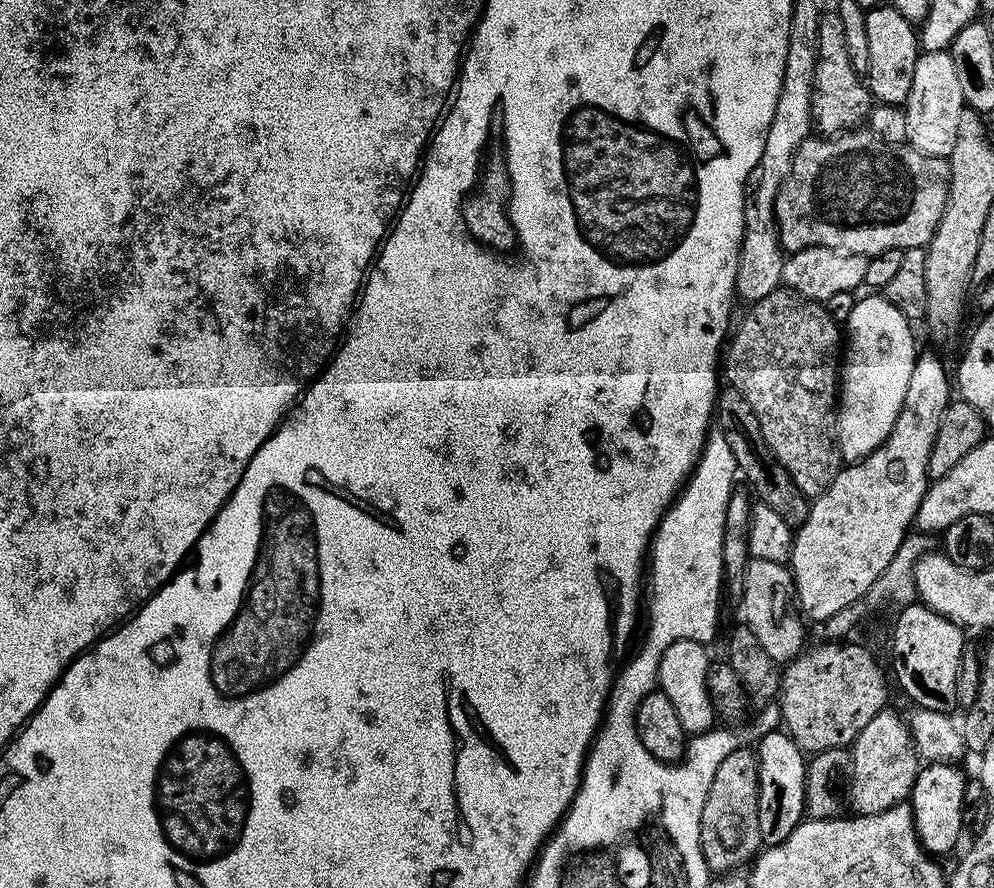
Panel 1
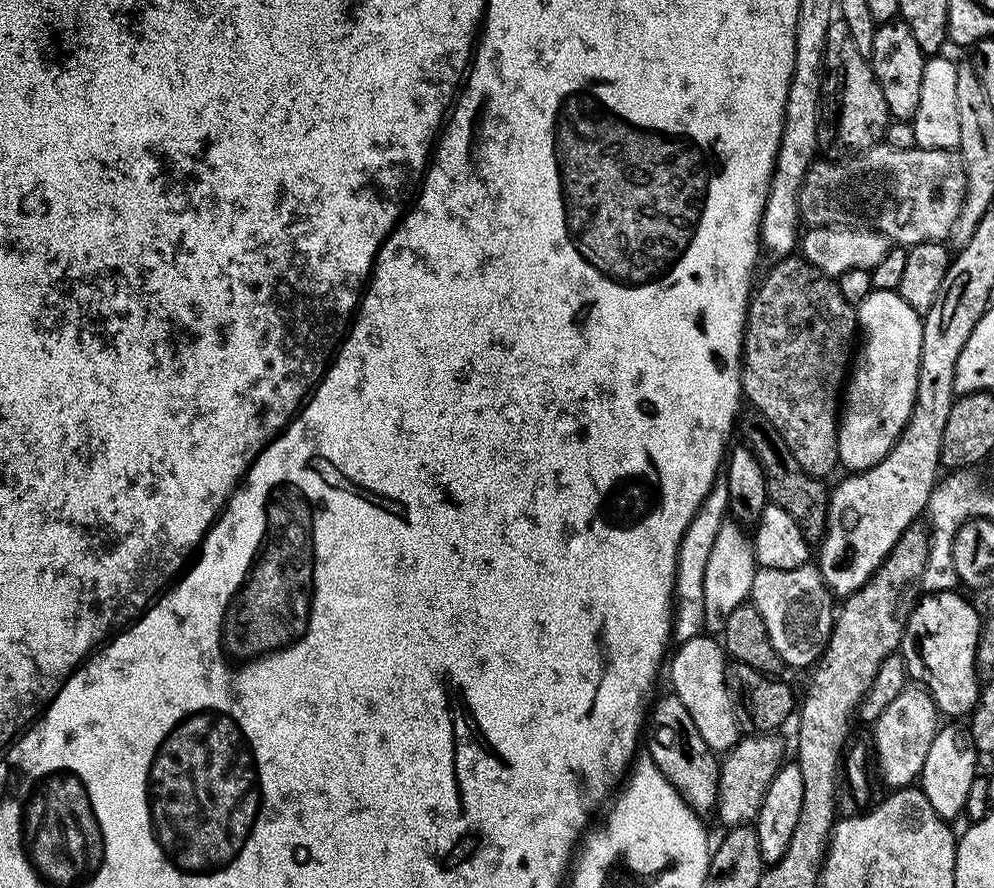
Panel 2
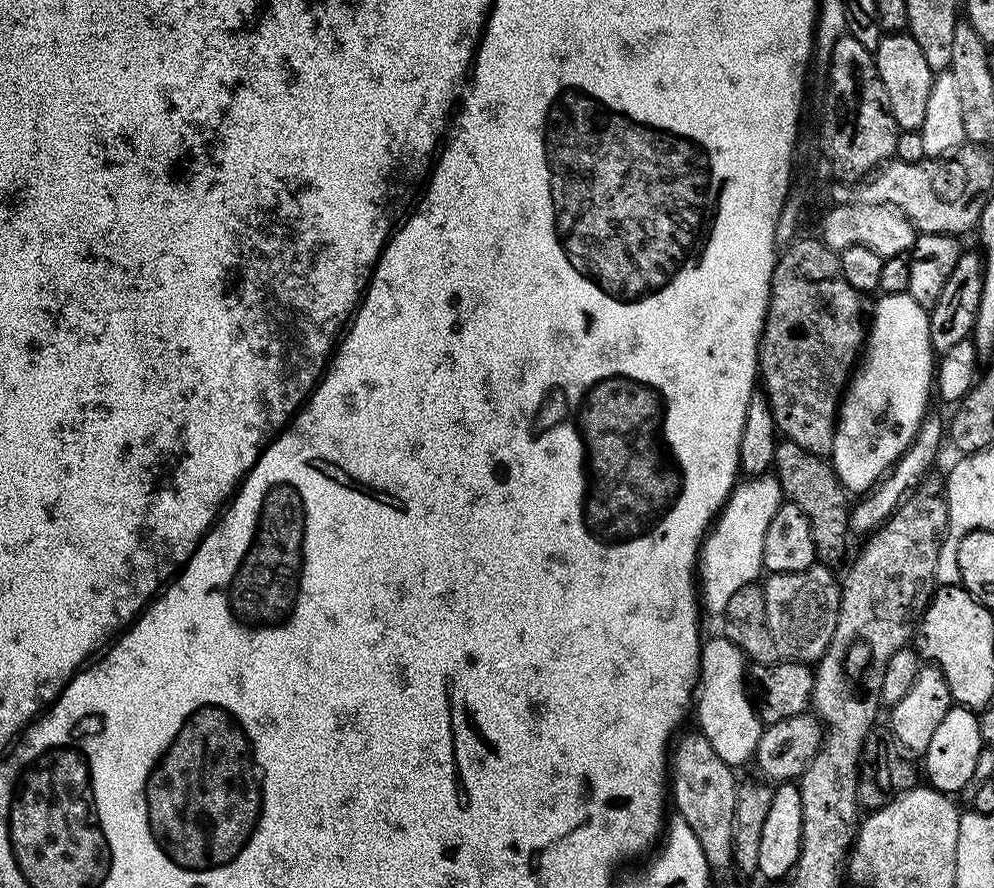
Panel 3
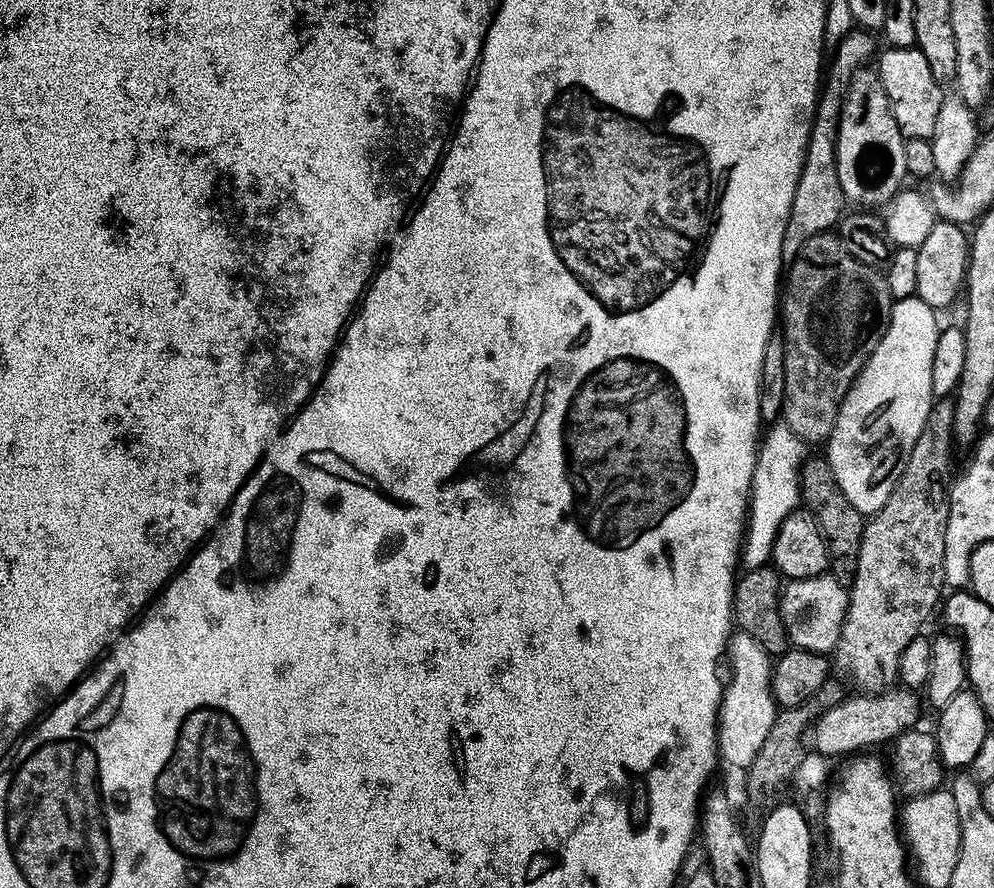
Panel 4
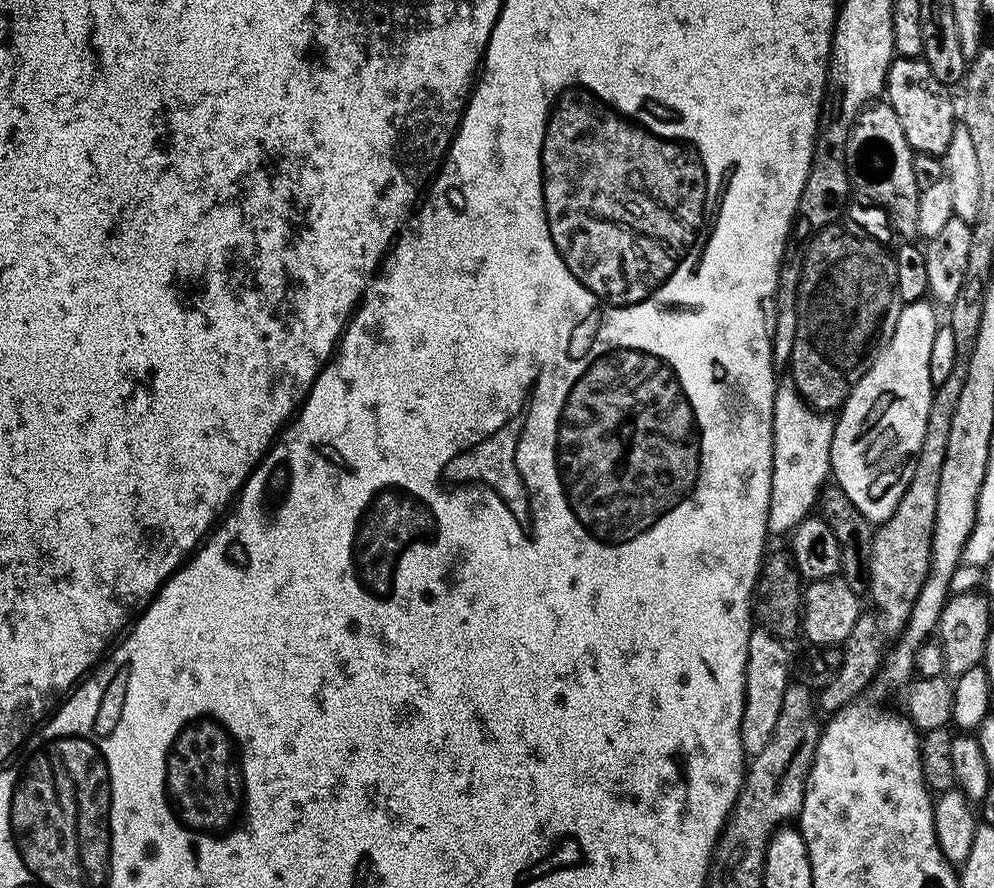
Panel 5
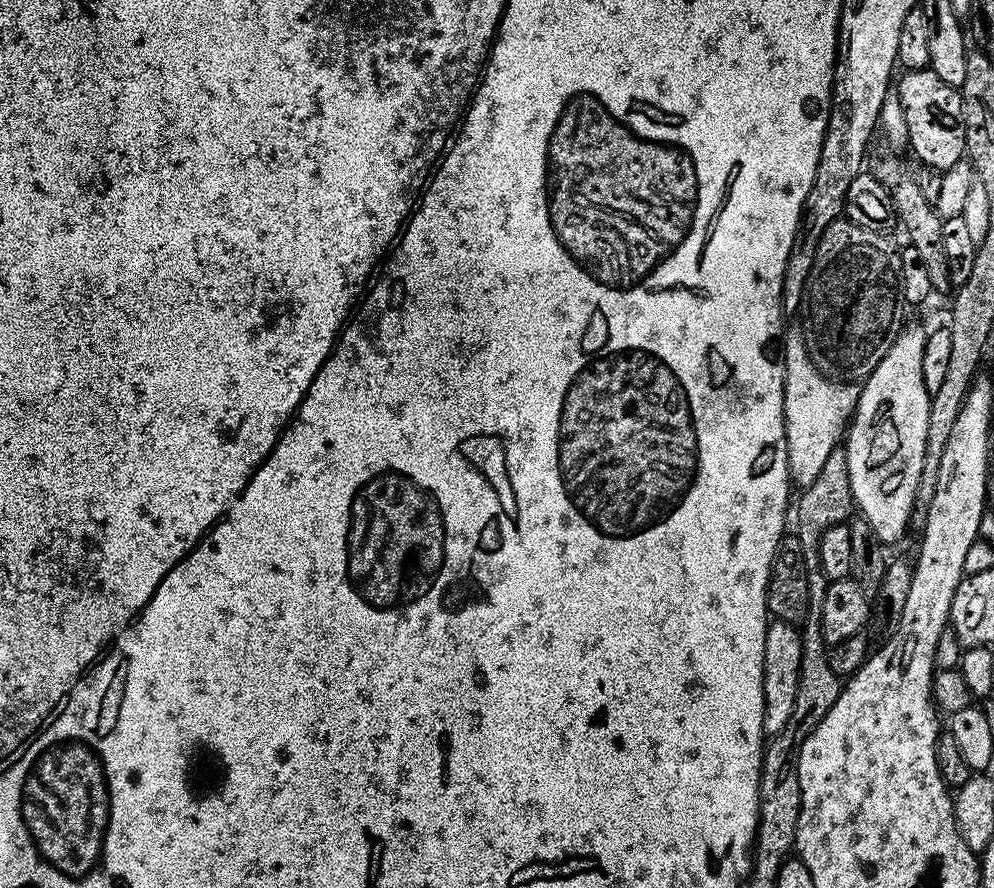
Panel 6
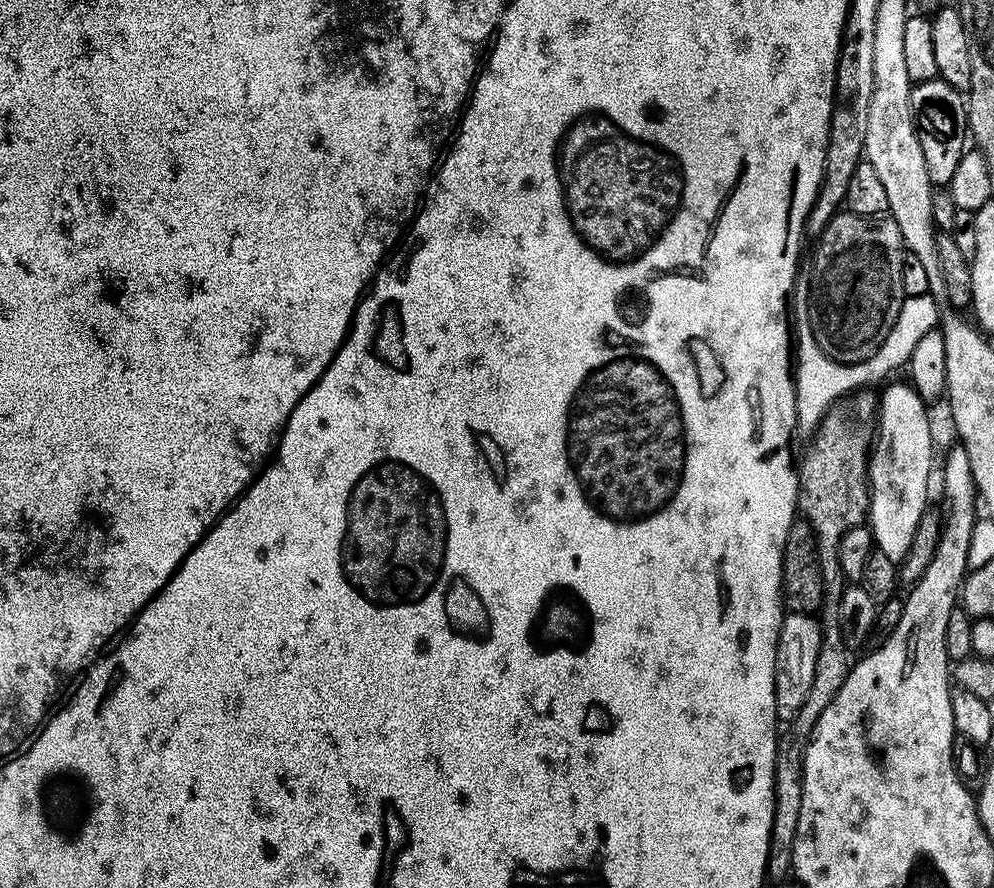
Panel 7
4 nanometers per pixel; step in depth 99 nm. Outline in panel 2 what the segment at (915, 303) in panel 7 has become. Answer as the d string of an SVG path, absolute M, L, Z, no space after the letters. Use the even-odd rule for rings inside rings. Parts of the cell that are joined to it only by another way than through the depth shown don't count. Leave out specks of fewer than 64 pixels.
M725 522L714 538L714 547L710 550L710 559L706 562L706 578L702 600L704 602L704 632L723 634L730 614L738 610L752 595L752 583L757 570L756 555L752 549L749 533L736 522Z

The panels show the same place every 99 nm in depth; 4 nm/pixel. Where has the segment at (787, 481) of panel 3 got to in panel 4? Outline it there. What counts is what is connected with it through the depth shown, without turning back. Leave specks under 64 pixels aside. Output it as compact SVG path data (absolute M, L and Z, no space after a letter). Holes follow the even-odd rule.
M809 457L800 469L800 497L803 507L815 514L823 531L830 557L830 570L837 582L844 587L851 587L856 576L858 550L866 523L865 515L858 511L852 502L841 492L833 470L825 457Z

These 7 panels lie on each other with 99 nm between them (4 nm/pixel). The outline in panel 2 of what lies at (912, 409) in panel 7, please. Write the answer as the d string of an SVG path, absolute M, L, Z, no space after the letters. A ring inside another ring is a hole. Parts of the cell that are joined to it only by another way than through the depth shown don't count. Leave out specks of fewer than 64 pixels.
M873 290L858 306L858 332L864 335L864 345L859 345L858 355L850 368L846 387L842 392L842 407L838 412L838 454L840 464L848 467L849 473L865 472L872 468L896 445L896 439L908 425L918 390L918 362L922 354L921 313L915 312L900 296L899 291Z

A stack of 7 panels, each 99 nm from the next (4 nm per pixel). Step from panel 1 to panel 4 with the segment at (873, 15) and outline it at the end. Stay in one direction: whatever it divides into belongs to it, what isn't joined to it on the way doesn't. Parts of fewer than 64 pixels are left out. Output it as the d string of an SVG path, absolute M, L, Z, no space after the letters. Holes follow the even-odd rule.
M885 47L883 51L879 53L878 73L882 90L886 90L886 98L890 98L890 110L894 114L894 122L898 122L898 130L909 140L931 140L934 126L938 126L942 102L946 99L945 89L934 79L920 48Z

